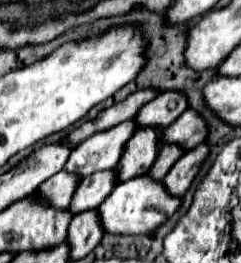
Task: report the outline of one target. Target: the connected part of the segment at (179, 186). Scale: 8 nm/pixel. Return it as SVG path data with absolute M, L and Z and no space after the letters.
M201 143L195 147L195 151L187 151L185 155L181 155L161 181L165 185L165 191L169 195L181 197L189 189L189 185L191 185L193 177L197 175L207 153L209 153L209 147L205 147L205 143Z

